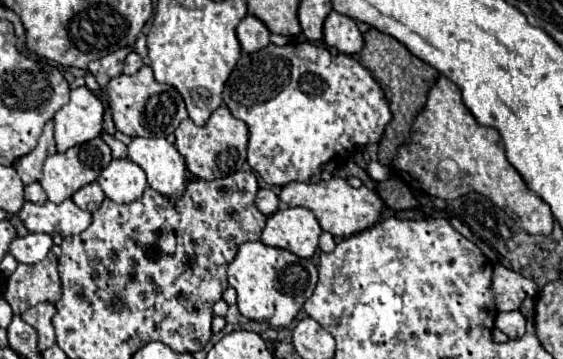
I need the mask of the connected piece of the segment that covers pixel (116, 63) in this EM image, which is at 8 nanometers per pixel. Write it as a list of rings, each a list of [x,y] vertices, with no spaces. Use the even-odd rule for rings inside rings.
[[[128,46],[128,48],[120,48],[120,50],[116,50],[116,52],[108,54],[106,58],[100,58],[100,60],[94,60],[94,62],[88,64],[90,72],[96,76],[96,80],[100,82],[102,88],[108,84],[110,78],[122,74],[124,58],[126,58],[130,52],[132,52],[132,46]]]

